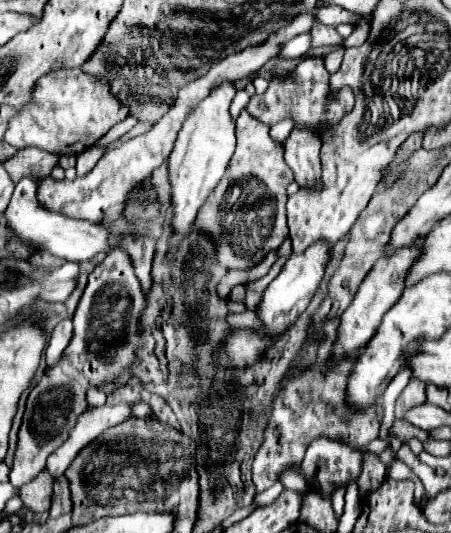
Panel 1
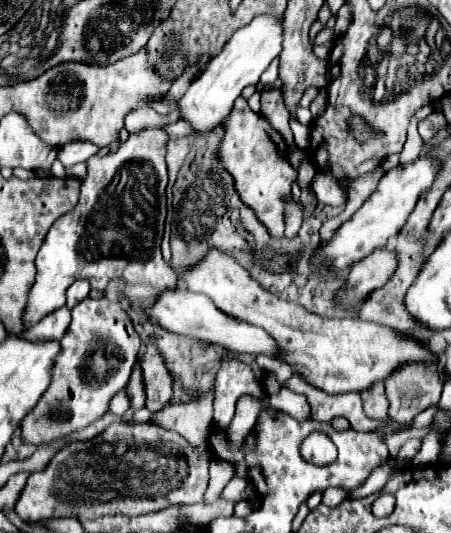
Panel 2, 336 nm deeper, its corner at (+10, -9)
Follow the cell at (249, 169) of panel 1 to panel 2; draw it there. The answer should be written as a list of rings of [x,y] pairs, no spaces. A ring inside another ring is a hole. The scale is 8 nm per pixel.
[[[238,97],[234,109],[226,121],[226,135],[218,149],[218,155],[224,167],[230,171],[236,183],[240,199],[256,211],[256,217],[268,227],[270,235],[284,235],[284,203],[282,197],[290,195],[290,185],[296,181],[296,169],[288,163],[288,145],[272,131],[270,123],[262,119],[260,113],[254,113],[244,97]]]

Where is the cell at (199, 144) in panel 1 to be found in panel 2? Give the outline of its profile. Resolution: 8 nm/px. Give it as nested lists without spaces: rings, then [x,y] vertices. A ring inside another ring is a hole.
[[[258,15],[228,39],[224,49],[208,63],[204,73],[190,85],[188,93],[180,99],[180,117],[192,123],[194,133],[204,133],[216,127],[222,119],[230,115],[234,101],[236,97],[240,97],[242,89],[258,83],[260,75],[282,51],[282,29],[282,19],[272,15]]]

